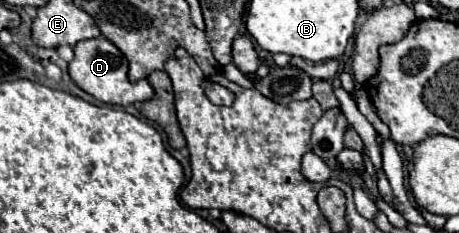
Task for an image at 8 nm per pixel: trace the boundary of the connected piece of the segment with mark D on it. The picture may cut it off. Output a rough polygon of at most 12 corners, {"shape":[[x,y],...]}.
{"shape":[[105,37],[79,41],[71,79],[95,99],[131,105],[153,99],[131,83],[125,55]]}

